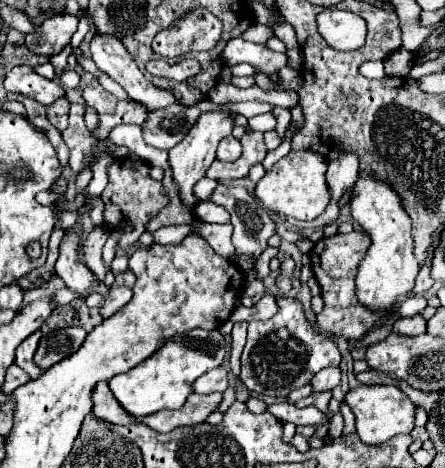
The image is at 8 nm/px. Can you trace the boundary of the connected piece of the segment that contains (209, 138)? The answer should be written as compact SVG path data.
M215 110L215 112L203 112L203 116L199 118L199 122L187 132L187 138L183 138L183 142L179 142L179 146L169 150L169 164L173 168L173 180L181 186L181 196L185 200L185 204L195 206L199 200L193 196L193 186L197 180L201 180L207 172L207 168L211 166L211 162L215 160L215 150L217 144L231 134L235 124L235 116L231 110Z

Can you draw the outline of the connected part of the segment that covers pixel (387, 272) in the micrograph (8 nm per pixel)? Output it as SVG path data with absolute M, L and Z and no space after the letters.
M375 176L359 178L355 182L355 194L357 196L351 200L351 214L355 222L371 236L371 246L359 264L355 278L357 298L369 310L391 310L409 296L413 280L419 272L413 256L411 218L405 214L399 196L389 188L389 184L377 180Z

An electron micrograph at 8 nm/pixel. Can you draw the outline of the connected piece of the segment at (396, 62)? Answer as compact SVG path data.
M395 50L385 58L385 74L387 76L409 76L409 70L413 68L413 52L409 50Z

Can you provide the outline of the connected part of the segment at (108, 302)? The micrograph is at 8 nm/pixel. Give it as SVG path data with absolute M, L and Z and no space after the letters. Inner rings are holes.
M119 286L119 288L111 288L111 292L107 294L103 306L101 306L101 316L103 318L111 318L117 310L123 308L123 304L127 304L133 296L133 290L127 286Z

